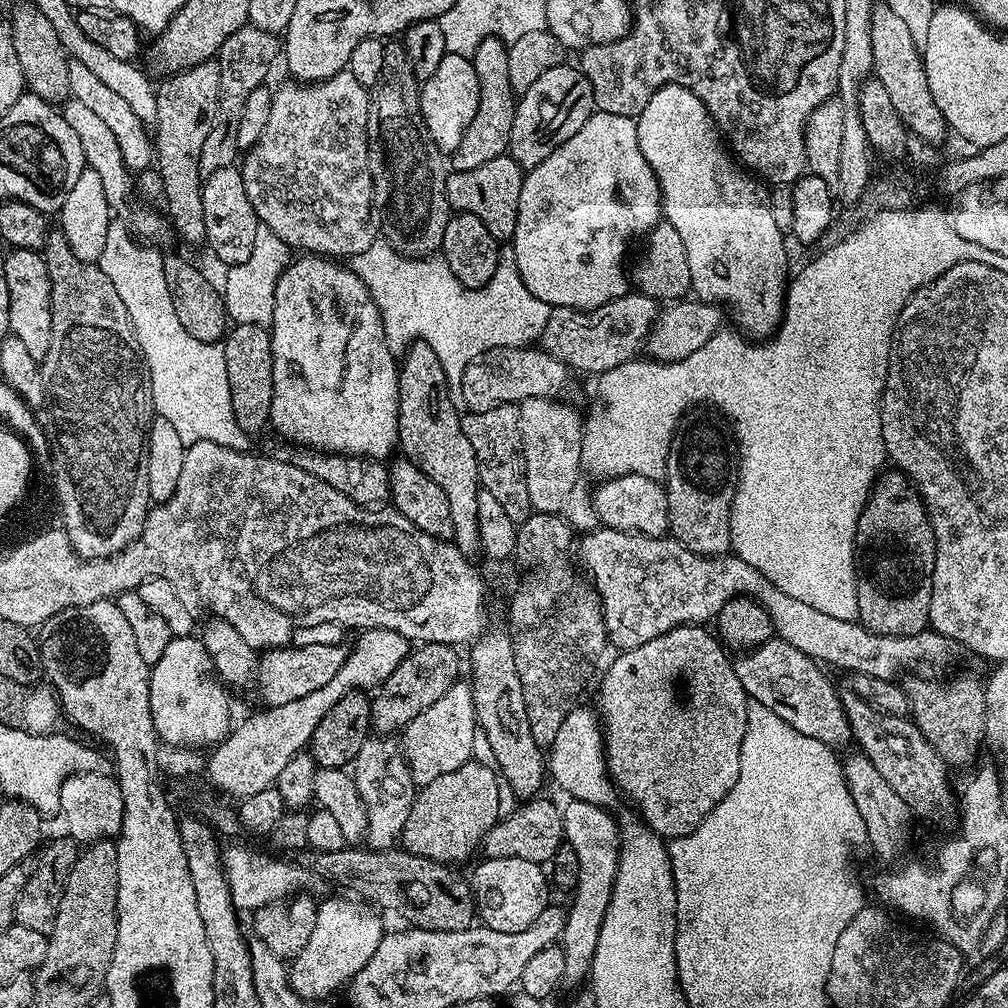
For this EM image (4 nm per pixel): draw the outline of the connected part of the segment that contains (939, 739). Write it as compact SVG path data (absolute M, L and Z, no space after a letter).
M908 674L903 677L902 687L908 695L908 711L910 718L922 730L926 742L934 746L934 750L944 759L944 763L949 766L955 764L977 763L976 755L980 752L980 744L986 740L986 725L988 723L988 698L986 695L986 684L983 679L976 676L956 676L953 680L948 678L932 678L927 680L924 674Z

